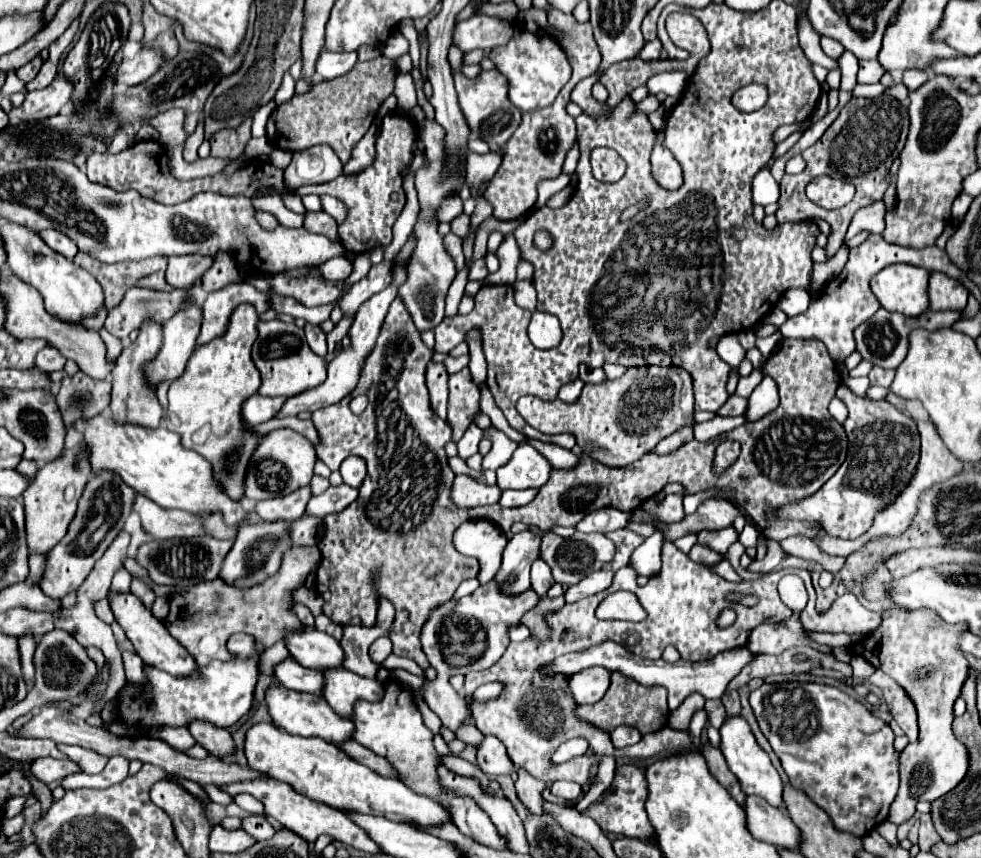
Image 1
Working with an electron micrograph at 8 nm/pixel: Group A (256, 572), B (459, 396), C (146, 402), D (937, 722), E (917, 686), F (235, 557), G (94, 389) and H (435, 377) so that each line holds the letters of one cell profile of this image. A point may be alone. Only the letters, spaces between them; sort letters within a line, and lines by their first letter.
A F
B
C
D E
G
H

